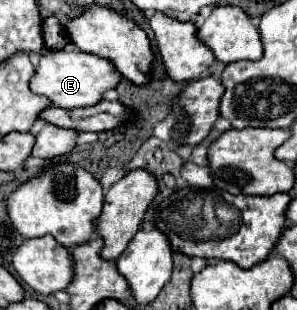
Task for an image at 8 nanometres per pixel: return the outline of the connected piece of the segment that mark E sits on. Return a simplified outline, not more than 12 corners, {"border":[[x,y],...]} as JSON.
{"border":[[67,44],[41,56],[29,88],[85,108],[115,88],[109,60]]}

